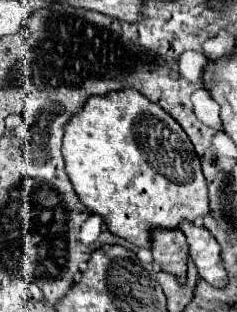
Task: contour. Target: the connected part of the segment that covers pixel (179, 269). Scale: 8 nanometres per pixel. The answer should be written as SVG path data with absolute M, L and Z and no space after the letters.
M153 231L153 259L161 267L161 271L171 273L177 277L179 283L185 283L187 279L187 261L189 261L189 245L185 241L185 235L175 231Z

